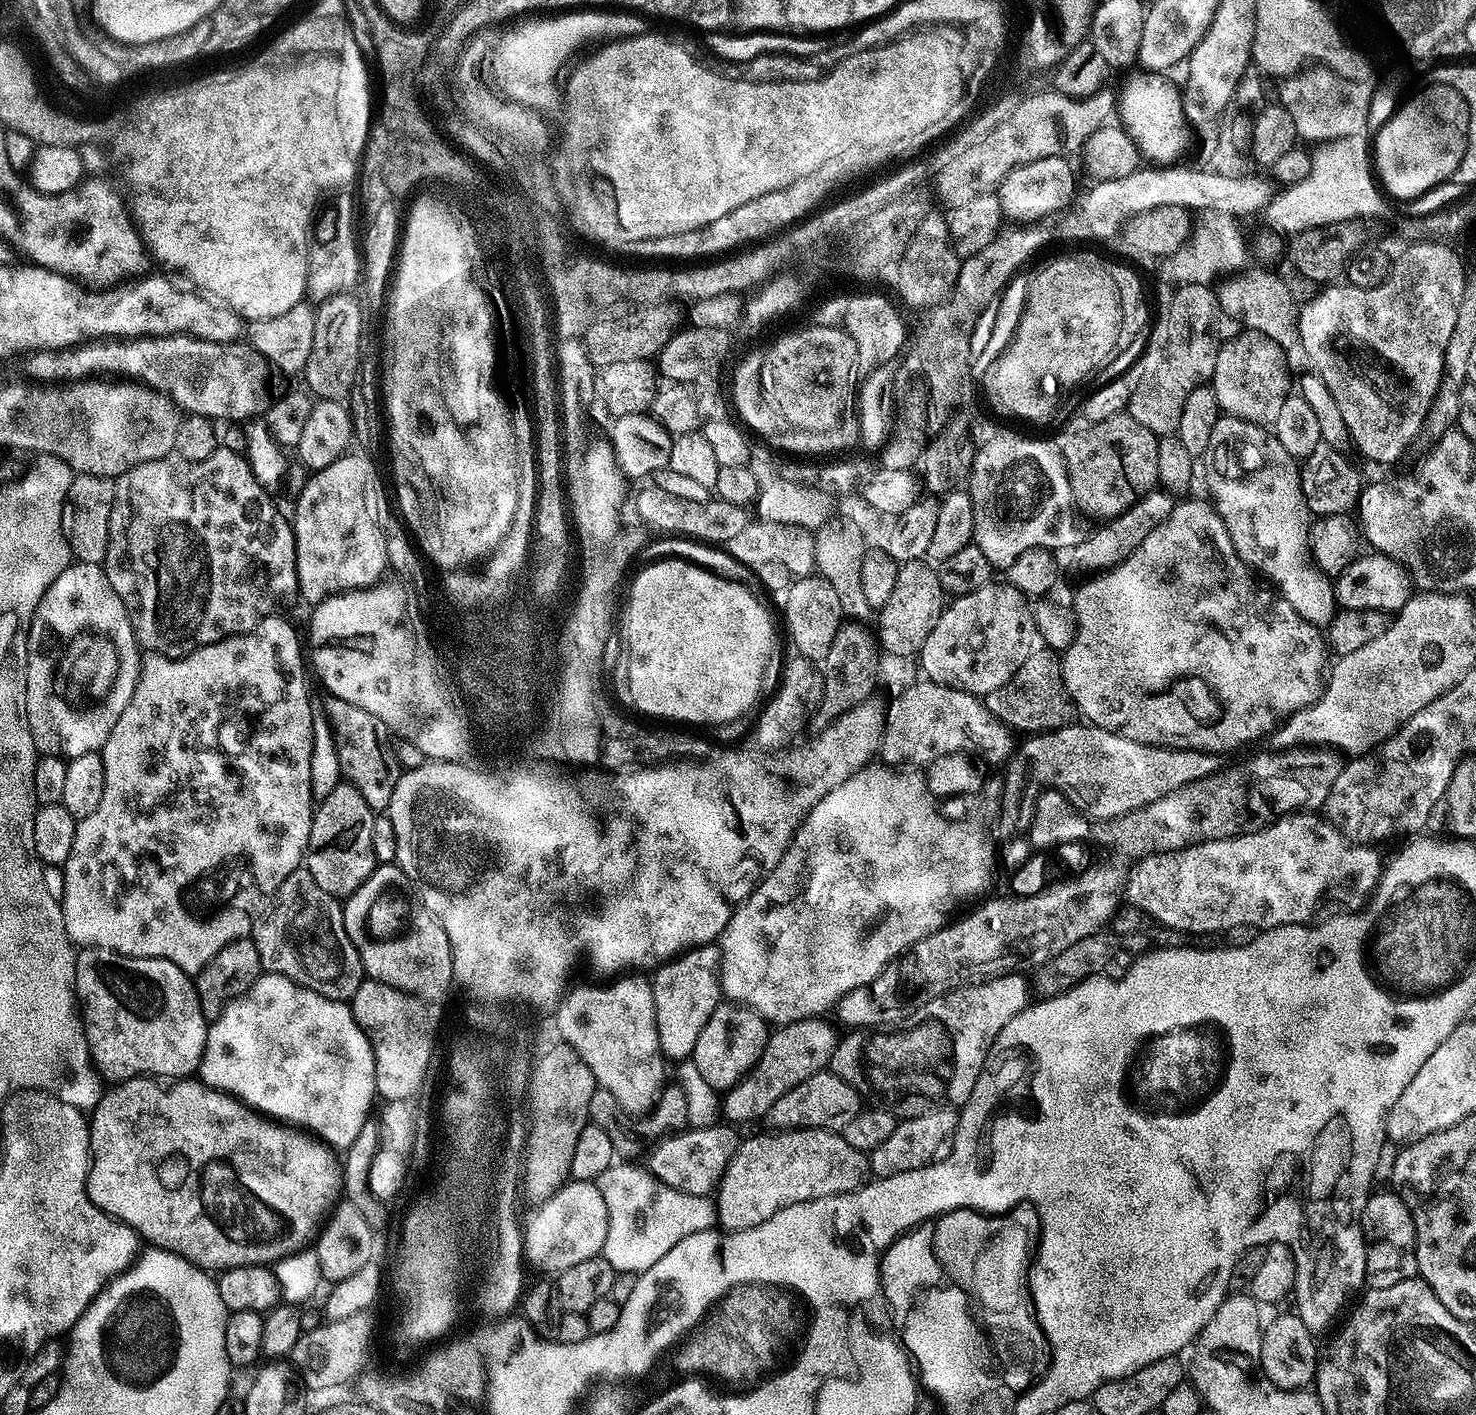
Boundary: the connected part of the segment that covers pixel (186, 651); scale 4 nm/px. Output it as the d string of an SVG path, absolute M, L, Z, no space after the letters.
M228 446L220 447L210 458L188 460L185 456L173 454L163 456L150 462L142 462L134 466L122 477L122 496L128 499L128 508L132 513L128 516L128 529L124 532L124 561L120 569L108 572L114 590L123 599L124 604L134 617L136 639L141 649L162 656L188 656L194 649L228 636L241 636L244 632L255 632L256 628L267 616L277 615L292 599L297 599L300 591L298 574L296 573L296 539L293 521L288 521L282 513L276 512L276 504L271 500L269 489L260 484L255 472L248 462L247 455L236 453Z

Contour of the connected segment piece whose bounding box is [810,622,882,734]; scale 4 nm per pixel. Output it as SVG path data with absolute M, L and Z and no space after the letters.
M844 622L841 623L838 634L834 636L834 642L830 646L830 654L826 654L826 658L822 661L824 693L810 721L810 728L813 728L813 733L819 734L826 731L840 716L854 710L859 704L864 704L867 700L873 699L875 692L872 691L878 688L880 679L882 653L876 649L876 646L878 647L877 637L875 635L872 637L864 628L867 627L860 622Z

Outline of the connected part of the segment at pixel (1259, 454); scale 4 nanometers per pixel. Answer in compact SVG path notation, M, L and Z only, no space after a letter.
M1222 414L1218 422L1214 422L1207 460L1211 503L1231 530L1231 538L1241 559L1265 581L1271 582L1276 591L1311 624L1328 626L1338 611L1336 589L1330 577L1312 560L1312 547L1308 545L1310 513L1302 494L1300 464L1293 456L1286 454L1282 442L1278 442L1278 438L1267 427L1227 414Z

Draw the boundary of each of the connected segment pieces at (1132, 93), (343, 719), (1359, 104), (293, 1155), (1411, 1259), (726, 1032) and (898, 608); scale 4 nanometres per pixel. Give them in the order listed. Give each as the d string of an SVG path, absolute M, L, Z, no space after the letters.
M1158 72L1141 75L1127 82L1120 100L1118 96L1116 112L1118 116L1120 114L1119 123L1149 163L1168 166L1177 161L1175 159L1186 144L1188 126L1184 118L1183 95L1179 87L1166 78L1167 75Z
M329 695L325 710L336 739L343 779L362 793L373 812L383 813L390 798L394 798L394 786L398 786L402 775L393 741L380 740L380 721L374 714L362 710L362 706L354 706L354 702L346 702L342 698Z
M1324 68L1286 78L1281 83L1279 103L1287 110L1294 122L1297 137L1313 144L1332 143L1333 140L1347 141L1367 133L1367 114L1372 99L1369 90L1353 90L1351 83L1343 77L1331 75Z
M136 1076L133 1080L113 1083L109 1087L112 1089L109 1092L105 1091L95 1108L91 1109L88 1126L90 1153L88 1197L90 1202L94 1202L94 1206L98 1206L108 1216L113 1216L114 1219L130 1226L141 1241L148 1243L149 1240L153 1249L178 1254L189 1260L191 1264L196 1264L205 1270L213 1270L212 1268L223 1270L247 1264L272 1266L307 1245L342 1192L341 1167L337 1160L335 1162L332 1158L333 1151L326 1144L295 1127L285 1126L283 1123L265 1118L247 1105L241 1104L236 1097L211 1088L199 1078L180 1078L169 1083L172 1084L169 1088L163 1088L160 1084L163 1083L159 1079L147 1076Z
M1373 1191L1362 1210L1360 1225L1364 1231L1366 1246L1366 1274L1364 1282L1368 1288L1385 1288L1398 1282L1415 1280L1418 1276L1418 1258L1416 1257L1416 1235L1414 1218L1395 1191Z
M721 1002L714 1014L710 1014L706 1026L702 1026L702 1034L698 1034L698 1042L690 1059L694 1066L698 1066L698 1074L702 1074L702 1078L706 1078L712 1088L727 1090L747 1076L748 1071L758 1062L762 1050L768 1045L769 1035L769 1021L748 1005Z
M915 560L900 565L895 592L891 595L890 602L878 612L882 628L881 643L885 643L895 657L915 657L922 650L922 642L926 642L930 630L934 630L937 625L938 618L942 618L945 607L946 593L940 581L940 573L931 563Z

